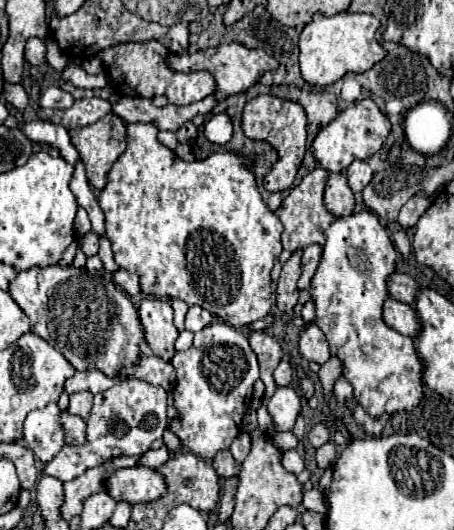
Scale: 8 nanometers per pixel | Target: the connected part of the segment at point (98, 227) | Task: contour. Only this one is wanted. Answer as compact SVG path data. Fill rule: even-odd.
M82 160L76 162L76 170L74 170L74 176L72 176L70 188L72 188L78 204L88 212L90 222L92 222L92 230L98 236L102 236L104 234L104 212L102 212L102 208L98 204L98 198L94 196L90 184L86 180L86 168L84 168Z

